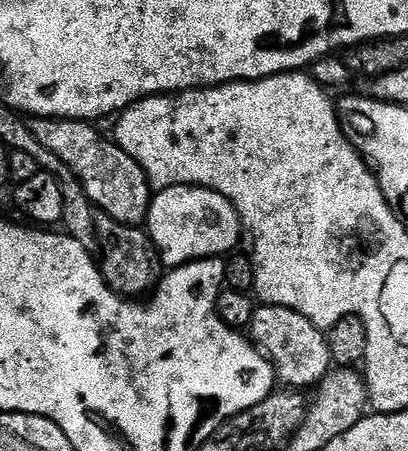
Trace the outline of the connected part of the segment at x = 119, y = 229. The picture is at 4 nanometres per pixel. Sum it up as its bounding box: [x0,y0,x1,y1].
[95,210,163,298]

